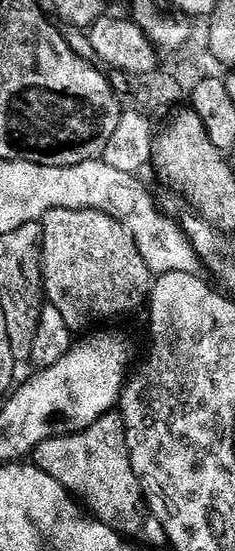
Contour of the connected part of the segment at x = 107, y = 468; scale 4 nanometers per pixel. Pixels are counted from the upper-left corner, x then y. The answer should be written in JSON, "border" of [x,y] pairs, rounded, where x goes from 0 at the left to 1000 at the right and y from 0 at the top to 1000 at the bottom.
{"border":[[[498,746],[455,748],[387,777],[294,791],[234,791],[149,813],[136,842],[204,860],[332,909],[366,893],[604,893],[536,808],[536,777]]]}

